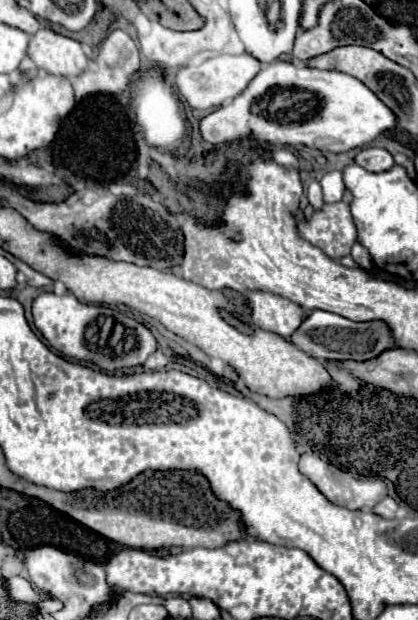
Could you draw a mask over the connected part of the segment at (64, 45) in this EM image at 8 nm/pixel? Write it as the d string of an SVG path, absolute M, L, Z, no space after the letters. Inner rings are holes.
M39 28L29 40L31 62L57 76L79 76L87 66L89 58L83 52L83 44L61 36L49 28Z

